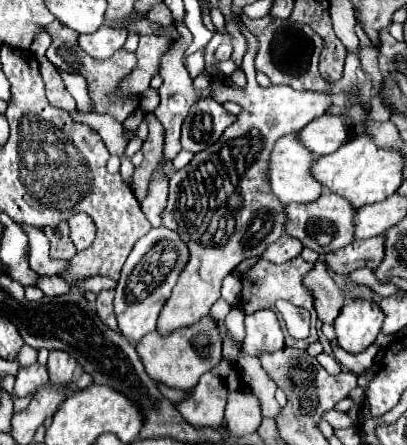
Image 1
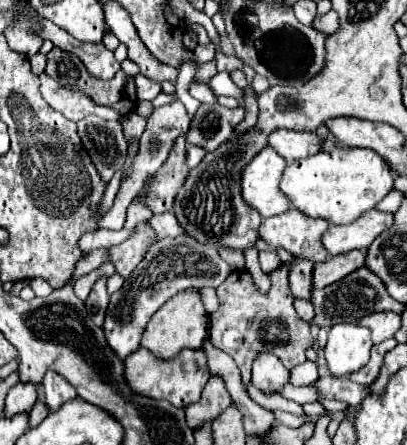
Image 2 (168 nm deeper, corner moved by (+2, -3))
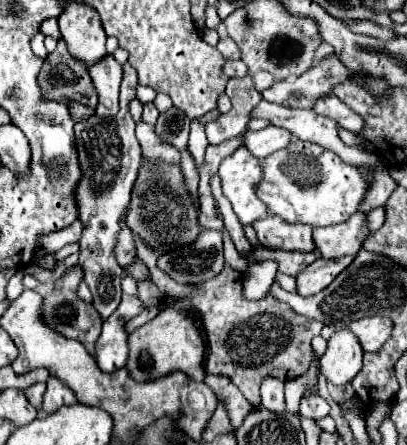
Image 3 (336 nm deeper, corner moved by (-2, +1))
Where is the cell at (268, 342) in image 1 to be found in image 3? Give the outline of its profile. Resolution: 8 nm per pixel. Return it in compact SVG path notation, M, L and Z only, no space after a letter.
M267 376L261 384L261 408L271 412L283 412L285 410L285 398L283 398L283 382Z

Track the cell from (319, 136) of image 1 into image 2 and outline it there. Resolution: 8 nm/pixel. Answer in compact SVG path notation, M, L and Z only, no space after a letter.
M275 130L269 136L269 146L275 148L287 162L303 160L323 150L317 132L295 132L295 130Z

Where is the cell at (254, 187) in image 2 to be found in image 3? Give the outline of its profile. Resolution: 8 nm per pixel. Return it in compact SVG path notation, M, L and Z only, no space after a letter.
M237 148L221 162L219 176L223 194L231 202L241 224L253 224L267 216L269 210L255 194L255 186L261 180L261 162L255 156L251 156L245 148Z

